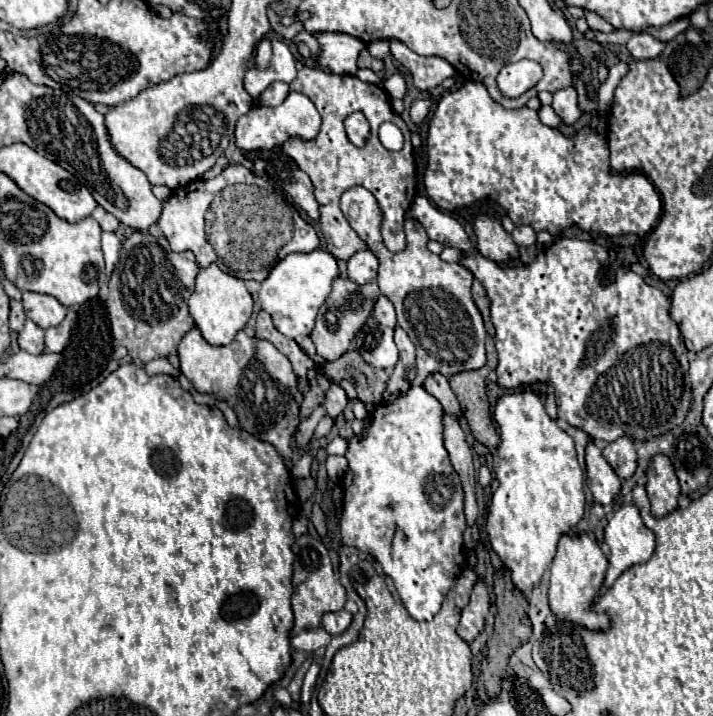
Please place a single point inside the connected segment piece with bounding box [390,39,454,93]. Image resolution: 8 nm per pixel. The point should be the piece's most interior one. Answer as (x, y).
(427, 72)

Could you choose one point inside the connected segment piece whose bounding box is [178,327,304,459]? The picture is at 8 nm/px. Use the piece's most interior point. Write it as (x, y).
(267, 401)

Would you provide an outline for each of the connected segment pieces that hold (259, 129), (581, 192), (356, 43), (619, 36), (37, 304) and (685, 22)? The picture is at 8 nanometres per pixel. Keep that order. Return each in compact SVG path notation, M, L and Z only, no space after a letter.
M290 93L284 103L278 107L252 107L246 115L242 115L236 123L236 145L244 151L256 151L256 149L274 149L280 147L290 137L302 137L312 139L320 131L320 115L314 107L314 103L304 97L302 93Z
M466 81L462 87L446 91L432 113L424 185L430 199L440 209L454 211L470 207L480 199L496 199L496 203L508 211L514 225L530 225L534 231L548 231L554 237L566 227L616 237L628 233L646 237L660 219L660 195L652 181L642 173L614 173L608 157L610 153L606 141L590 127L566 137L558 129L542 125L536 111L526 107L520 111L506 111L488 97L484 85Z
M320 33L316 35L322 51L320 51L320 65L328 67L330 71L342 71L342 73L352 73L358 71L356 61L358 53L362 51L362 41L346 35L346 33Z
M588 29L584 33L584 38L587 40L598 41L599 43L625 45L632 35L633 32L626 30L615 30L611 33L602 33Z
M26 291L24 297L22 297L22 305L26 309L26 315L36 325L40 325L42 329L56 327L66 317L66 307L58 299L54 299L52 295L42 295L42 293Z
M683 17L662 28L657 29L649 27L643 32L648 33L661 41L668 42L674 39L677 35L684 33L690 23L689 17Z

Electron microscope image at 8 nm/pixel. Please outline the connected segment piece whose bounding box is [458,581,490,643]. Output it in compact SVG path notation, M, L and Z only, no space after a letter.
M480 581L480 583L476 583L476 587L472 591L472 599L470 599L468 607L464 607L464 611L462 611L462 619L458 625L458 635L464 641L470 643L482 631L488 607L490 607L488 591L486 591L486 585Z

